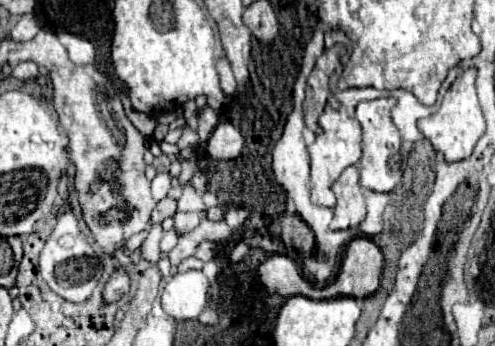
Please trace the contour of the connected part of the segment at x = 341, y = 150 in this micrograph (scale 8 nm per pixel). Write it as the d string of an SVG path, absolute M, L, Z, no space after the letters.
M326 105L322 117L318 119L318 133L308 129L306 119L303 124L302 135L304 135L304 143L310 157L310 177L308 177L310 201L320 207L334 207L336 203L334 191L332 191L334 179L338 179L338 175L346 167L356 165L358 159L362 157L362 127L358 127L358 121L354 117L342 115L338 109L332 109L330 105Z

